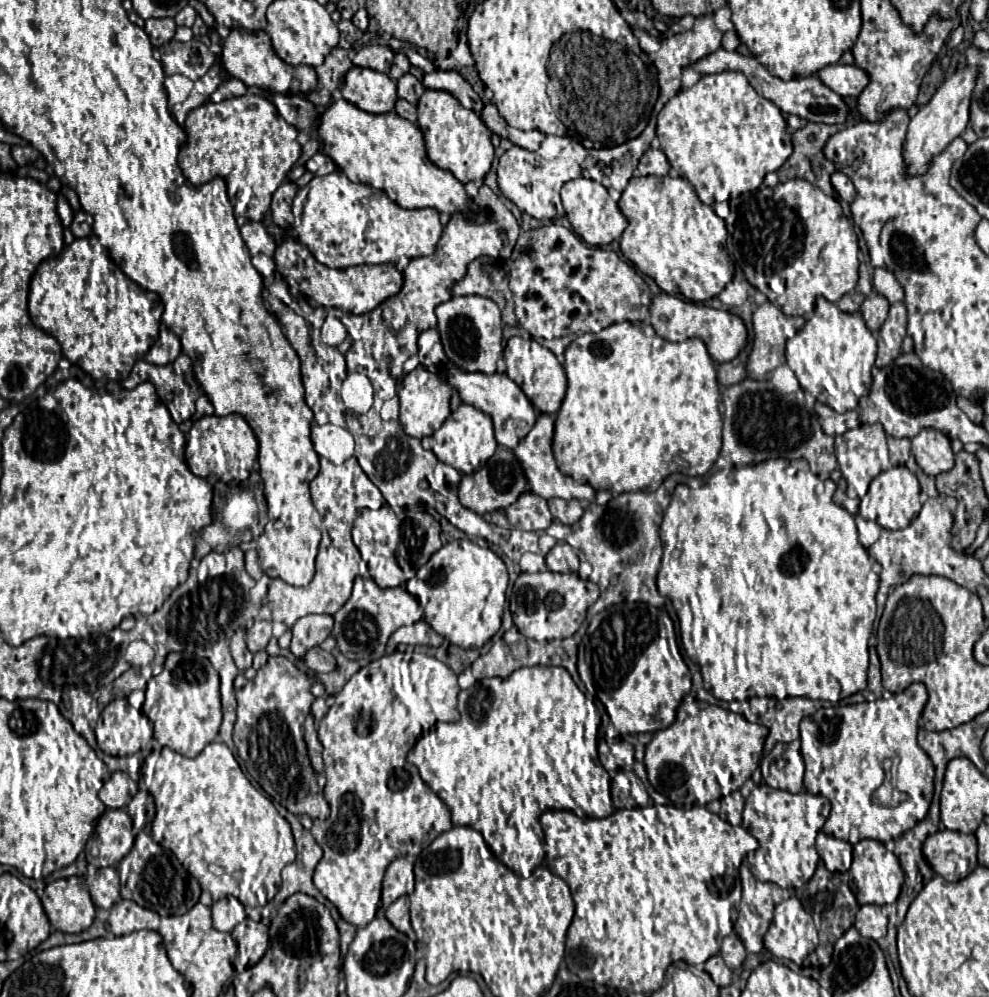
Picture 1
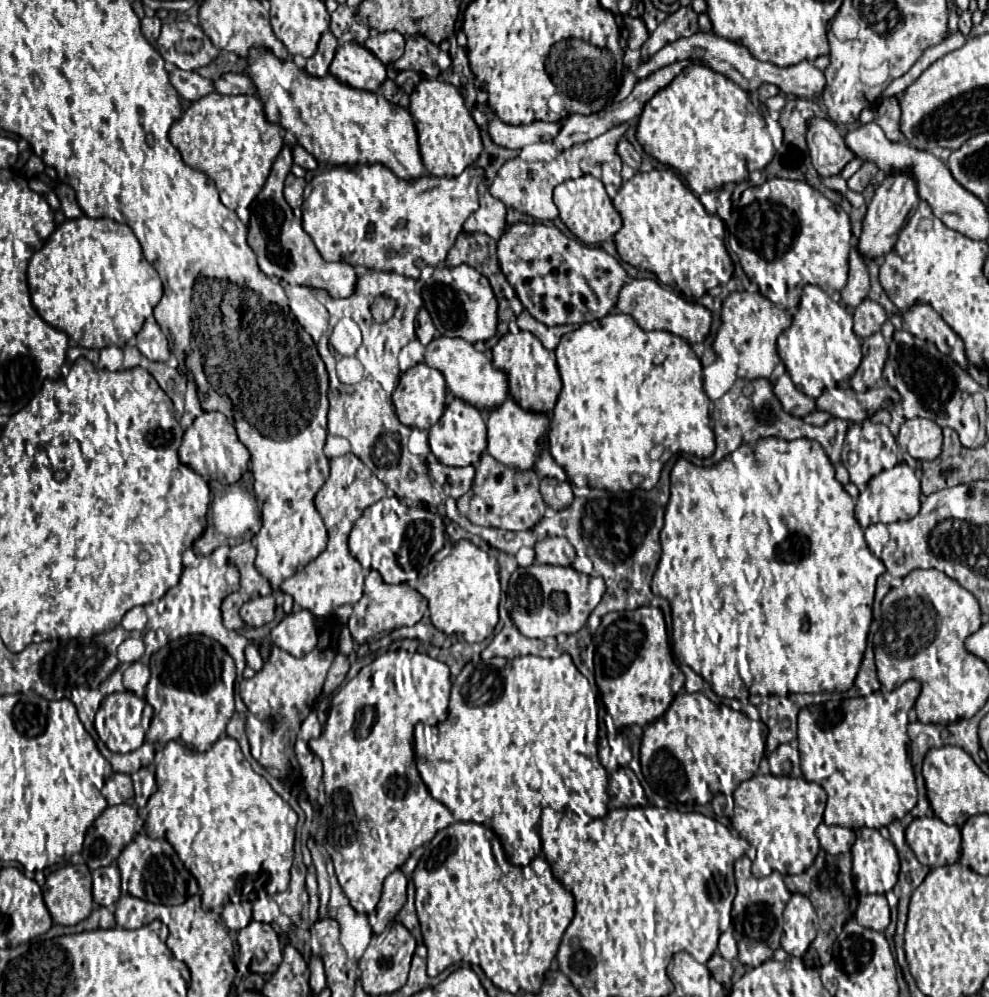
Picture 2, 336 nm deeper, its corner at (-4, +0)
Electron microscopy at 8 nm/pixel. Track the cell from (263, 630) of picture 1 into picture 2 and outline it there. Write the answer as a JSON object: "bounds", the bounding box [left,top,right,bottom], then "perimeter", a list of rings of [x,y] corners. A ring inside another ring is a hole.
{"bounds":[241,595,275,627],"perimeter":[[[259,595],[243,603],[241,607],[241,619],[249,627],[261,627],[275,617],[275,599],[273,595]]]}

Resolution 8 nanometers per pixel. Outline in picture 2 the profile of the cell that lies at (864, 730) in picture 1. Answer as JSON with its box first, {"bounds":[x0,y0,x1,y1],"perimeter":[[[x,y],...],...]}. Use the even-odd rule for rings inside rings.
{"bounds":[799,681,921,831],"perimeter":[[[905,681],[893,691],[875,691],[867,697],[841,699],[839,705],[823,703],[811,705],[799,711],[799,753],[801,753],[801,771],[807,781],[819,783],[827,791],[825,823],[841,825],[853,831],[861,827],[885,827],[895,819],[903,819],[917,803],[915,775],[909,761],[909,737],[907,737],[907,713],[915,705],[915,699],[921,691],[917,681]]]}

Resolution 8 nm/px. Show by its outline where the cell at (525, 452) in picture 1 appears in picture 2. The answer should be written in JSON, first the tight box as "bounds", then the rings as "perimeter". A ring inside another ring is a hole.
{"bounds":[487,399,549,469],"perimeter":[[[505,399],[499,407],[493,407],[487,413],[487,451],[501,463],[517,469],[533,469],[537,453],[539,453],[539,437],[547,435],[549,419],[543,413],[523,411],[513,399]]]}

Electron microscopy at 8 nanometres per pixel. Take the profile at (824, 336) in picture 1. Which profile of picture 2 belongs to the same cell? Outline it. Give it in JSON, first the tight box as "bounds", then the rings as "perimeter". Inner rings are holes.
{"bounds":[777,285,861,397],"perimeter":[[[815,285],[803,287],[793,323],[777,339],[777,351],[795,387],[807,397],[819,397],[823,389],[847,381],[861,363],[861,343],[853,333],[853,317],[841,303],[835,303]]]}

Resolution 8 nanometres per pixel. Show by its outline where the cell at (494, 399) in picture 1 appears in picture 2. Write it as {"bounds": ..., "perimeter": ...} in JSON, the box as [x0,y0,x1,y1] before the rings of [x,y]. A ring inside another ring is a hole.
{"bounds":[425,337,509,411],"perimeter":[[[435,337],[427,347],[425,347],[425,363],[433,369],[439,369],[447,381],[447,389],[471,403],[477,409],[489,411],[491,407],[501,405],[509,397],[509,385],[507,385],[507,375],[499,369],[493,367],[491,359],[487,359],[481,351],[475,351],[471,343],[465,339],[451,339],[451,337]]]}

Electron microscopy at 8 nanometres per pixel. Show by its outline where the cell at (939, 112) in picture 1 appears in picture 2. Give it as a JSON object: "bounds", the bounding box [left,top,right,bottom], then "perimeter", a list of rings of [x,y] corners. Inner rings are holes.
{"bounds":[859,171,919,259],"perimeter":[[[907,171],[899,173],[899,175],[889,175],[885,177],[885,181],[875,189],[875,195],[867,207],[865,219],[863,219],[863,231],[859,237],[859,253],[865,259],[877,259],[887,255],[887,251],[891,251],[891,247],[895,247],[895,239],[897,233],[901,231],[901,227],[905,225],[907,217],[911,213],[915,213],[915,207],[919,205],[919,195],[917,195],[917,185],[911,179],[911,175]]]}

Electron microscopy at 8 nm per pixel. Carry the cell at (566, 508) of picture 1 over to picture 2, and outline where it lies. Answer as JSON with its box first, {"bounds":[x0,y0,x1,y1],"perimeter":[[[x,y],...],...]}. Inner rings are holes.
{"bounds":[541,477,573,511],"perimeter":[[[551,477],[541,479],[541,495],[543,495],[545,503],[555,511],[569,507],[573,501],[571,485],[567,481],[557,481]]]}

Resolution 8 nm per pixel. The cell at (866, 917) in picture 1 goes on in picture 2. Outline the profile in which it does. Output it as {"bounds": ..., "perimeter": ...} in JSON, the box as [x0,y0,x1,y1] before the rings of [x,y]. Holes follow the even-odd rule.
{"bounds":[855,895,889,931],"perimeter":[[[863,895],[855,911],[855,921],[861,927],[885,931],[889,925],[889,905],[885,895]]]}

